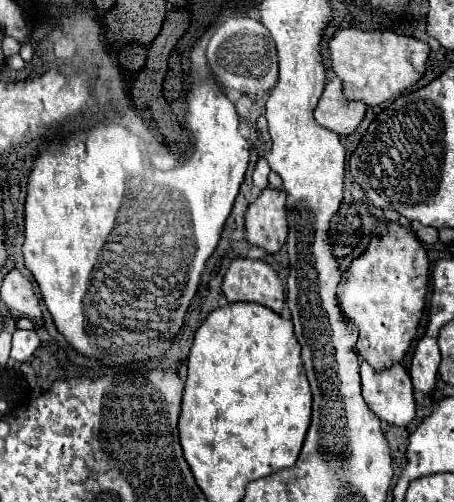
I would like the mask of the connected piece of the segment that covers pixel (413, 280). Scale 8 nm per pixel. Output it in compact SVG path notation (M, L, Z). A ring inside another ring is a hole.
M380 222L378 238L350 264L338 284L340 306L350 316L350 322L360 328L356 344L360 360L384 370L404 358L424 310L428 270L428 256L412 228L400 222Z

